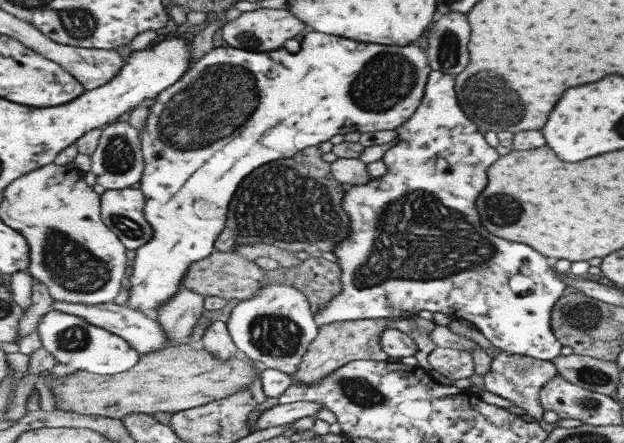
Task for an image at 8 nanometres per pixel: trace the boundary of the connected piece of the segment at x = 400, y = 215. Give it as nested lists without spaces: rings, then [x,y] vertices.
[[[431,70],[420,107],[395,131],[399,141],[381,158],[389,172],[369,184],[345,186],[343,207],[351,215],[351,234],[333,253],[342,269],[343,290],[325,311],[315,313],[318,326],[351,320],[411,319],[426,310],[469,321],[503,351],[544,361],[559,356],[561,343],[553,336],[551,313],[566,285],[549,268],[547,257],[529,244],[495,236],[481,223],[477,198],[487,188],[489,168],[500,156],[461,107],[456,77]]]

